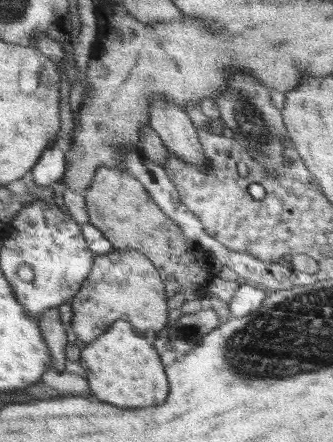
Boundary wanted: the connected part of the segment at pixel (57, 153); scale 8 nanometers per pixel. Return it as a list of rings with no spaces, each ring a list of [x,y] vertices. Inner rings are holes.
[[[56,138],[32,169],[32,181],[37,185],[53,186],[65,173],[66,155],[63,155],[63,151],[57,147],[57,144],[59,143]]]

